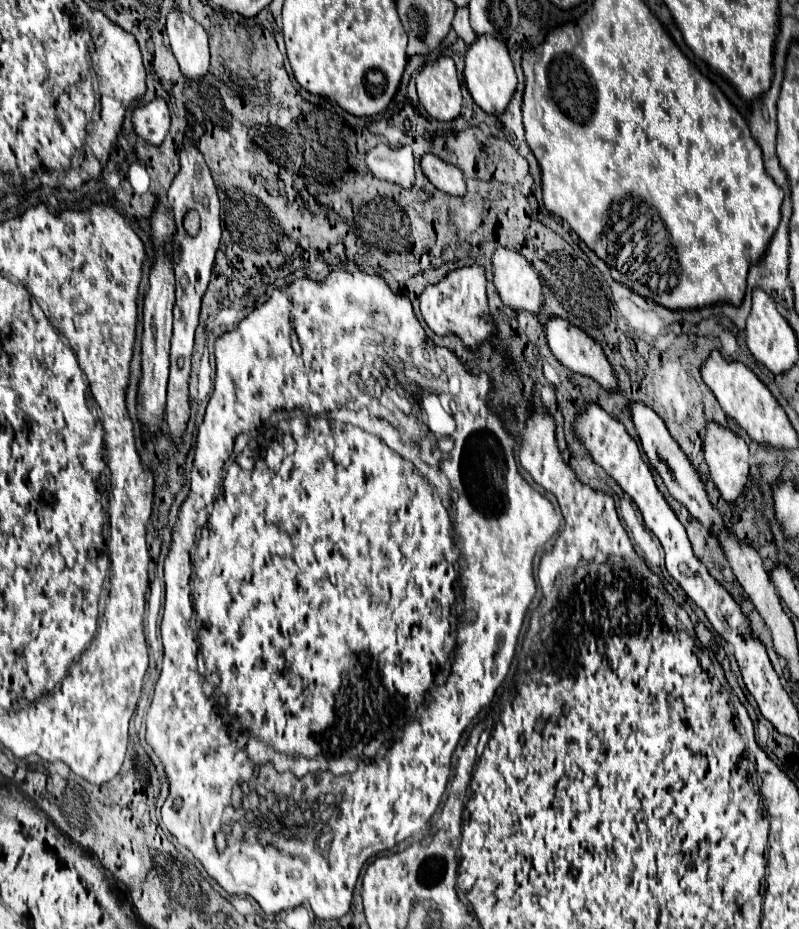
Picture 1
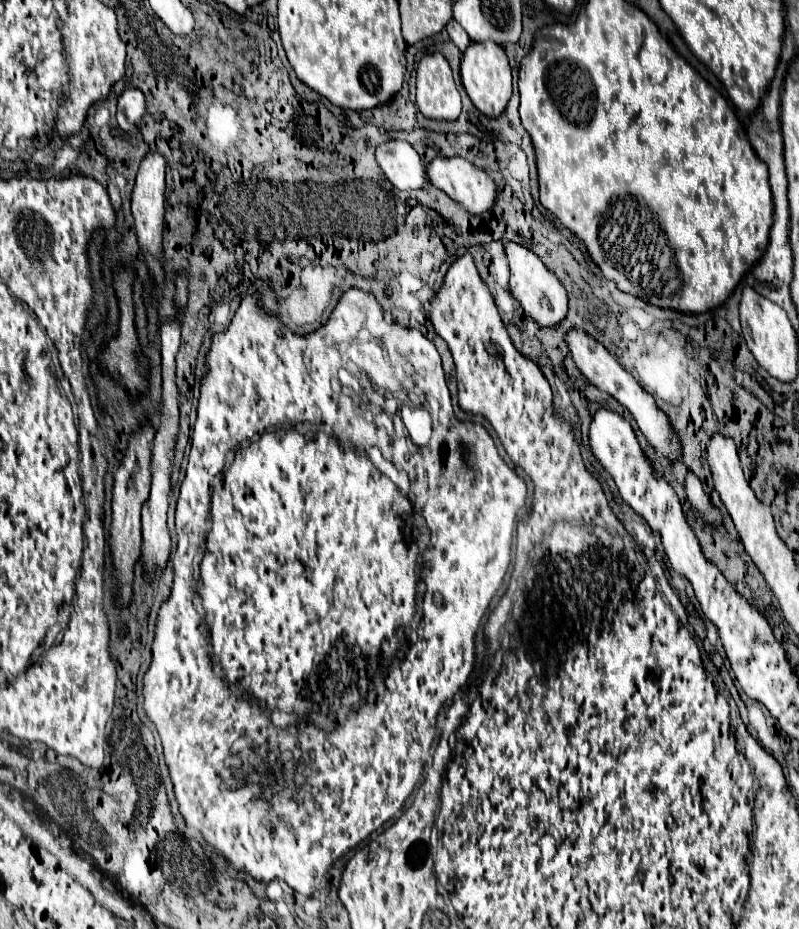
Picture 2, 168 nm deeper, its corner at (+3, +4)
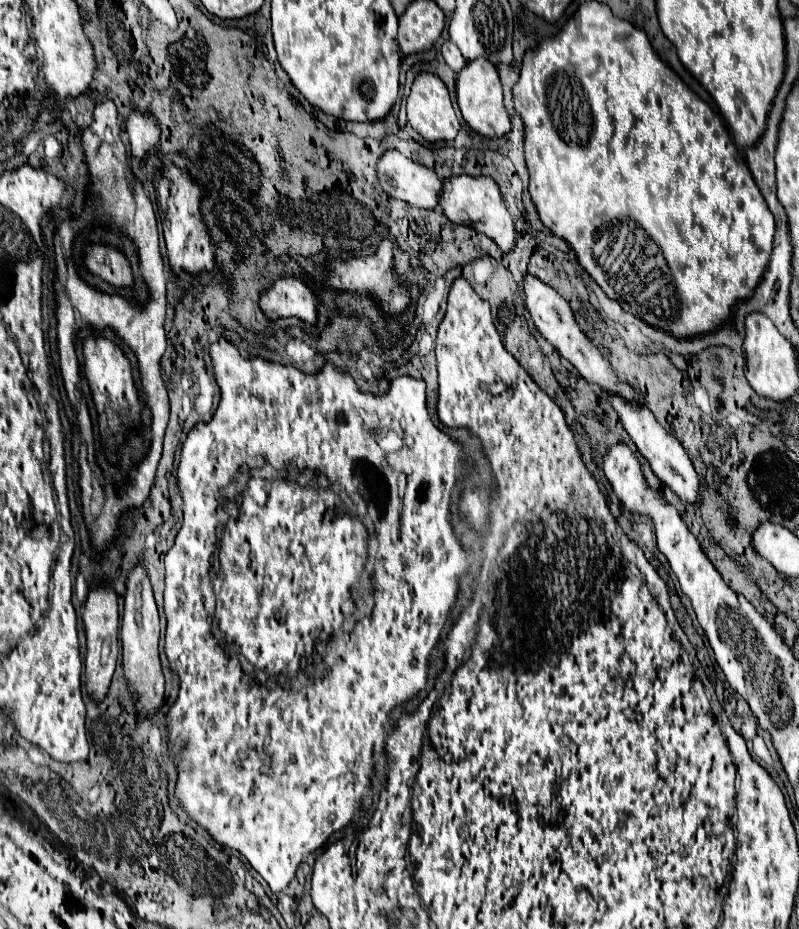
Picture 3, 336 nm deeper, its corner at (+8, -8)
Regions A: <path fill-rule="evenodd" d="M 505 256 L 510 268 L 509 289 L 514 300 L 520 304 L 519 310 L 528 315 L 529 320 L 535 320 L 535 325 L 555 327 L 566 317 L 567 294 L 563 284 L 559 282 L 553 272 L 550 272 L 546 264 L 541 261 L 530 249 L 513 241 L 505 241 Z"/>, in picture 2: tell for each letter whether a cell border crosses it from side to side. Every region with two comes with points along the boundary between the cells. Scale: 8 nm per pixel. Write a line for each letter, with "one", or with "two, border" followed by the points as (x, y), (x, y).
A: one

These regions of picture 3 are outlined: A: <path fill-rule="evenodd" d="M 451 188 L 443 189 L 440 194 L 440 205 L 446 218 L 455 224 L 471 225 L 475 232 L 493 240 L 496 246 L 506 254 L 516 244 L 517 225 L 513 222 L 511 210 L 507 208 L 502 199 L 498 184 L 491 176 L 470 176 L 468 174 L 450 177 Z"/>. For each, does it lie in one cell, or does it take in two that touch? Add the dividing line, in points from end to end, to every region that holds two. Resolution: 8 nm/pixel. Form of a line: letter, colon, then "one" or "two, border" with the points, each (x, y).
A: one

